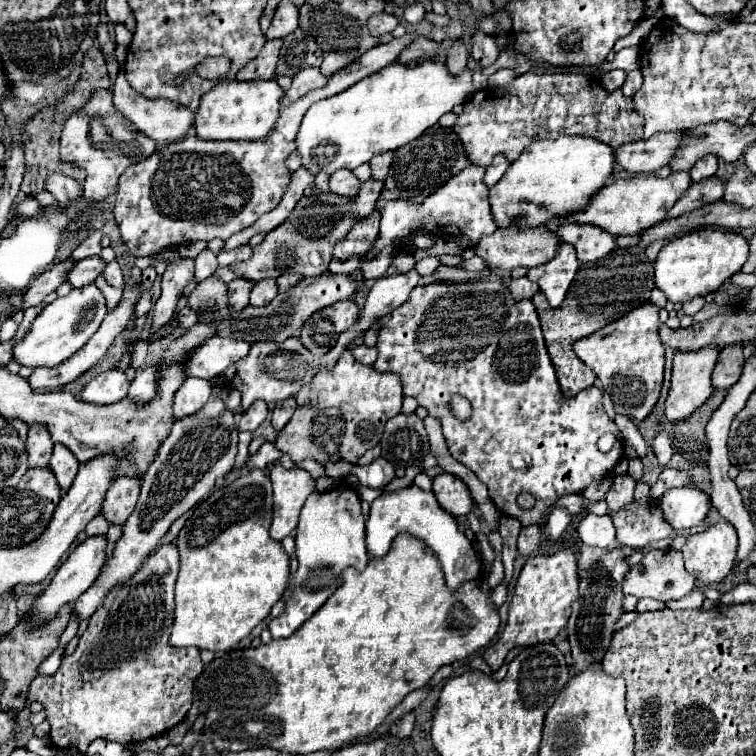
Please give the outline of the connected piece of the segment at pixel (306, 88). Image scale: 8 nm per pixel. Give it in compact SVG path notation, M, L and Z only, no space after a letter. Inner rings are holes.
M304 68L302 72L298 72L298 74L292 78L292 86L290 86L290 90L284 94L284 102L286 102L286 104L292 104L292 102L300 100L302 96L306 96L308 92L318 90L318 88L324 88L326 82L328 82L328 78L322 76L318 68Z

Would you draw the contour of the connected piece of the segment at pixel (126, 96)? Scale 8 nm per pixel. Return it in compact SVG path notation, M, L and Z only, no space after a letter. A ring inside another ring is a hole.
M124 70L118 72L118 78L114 82L114 104L140 132L144 132L148 138L162 142L162 144L182 140L188 134L188 130L194 126L194 120L196 120L196 112L192 112L190 108L184 108L184 106L164 100L164 98L148 100L148 98L136 94L136 90L128 84L128 80L124 76Z

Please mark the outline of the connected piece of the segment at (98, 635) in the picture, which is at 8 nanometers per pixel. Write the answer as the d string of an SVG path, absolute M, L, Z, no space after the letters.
M162 544L128 582L114 588L104 600L74 654L62 660L60 670L54 676L32 680L28 700L42 702L54 746L76 746L84 752L96 738L130 746L184 720L192 706L192 682L204 664L198 648L170 646L176 574L176 546Z

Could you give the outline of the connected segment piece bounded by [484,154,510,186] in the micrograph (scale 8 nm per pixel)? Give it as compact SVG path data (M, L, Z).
M504 154L494 156L492 164L490 164L490 166L488 166L488 170L486 170L484 182L486 182L488 186L494 186L494 184L504 176L504 172L508 170L508 166L510 166L510 162L506 160L506 156L504 156Z

